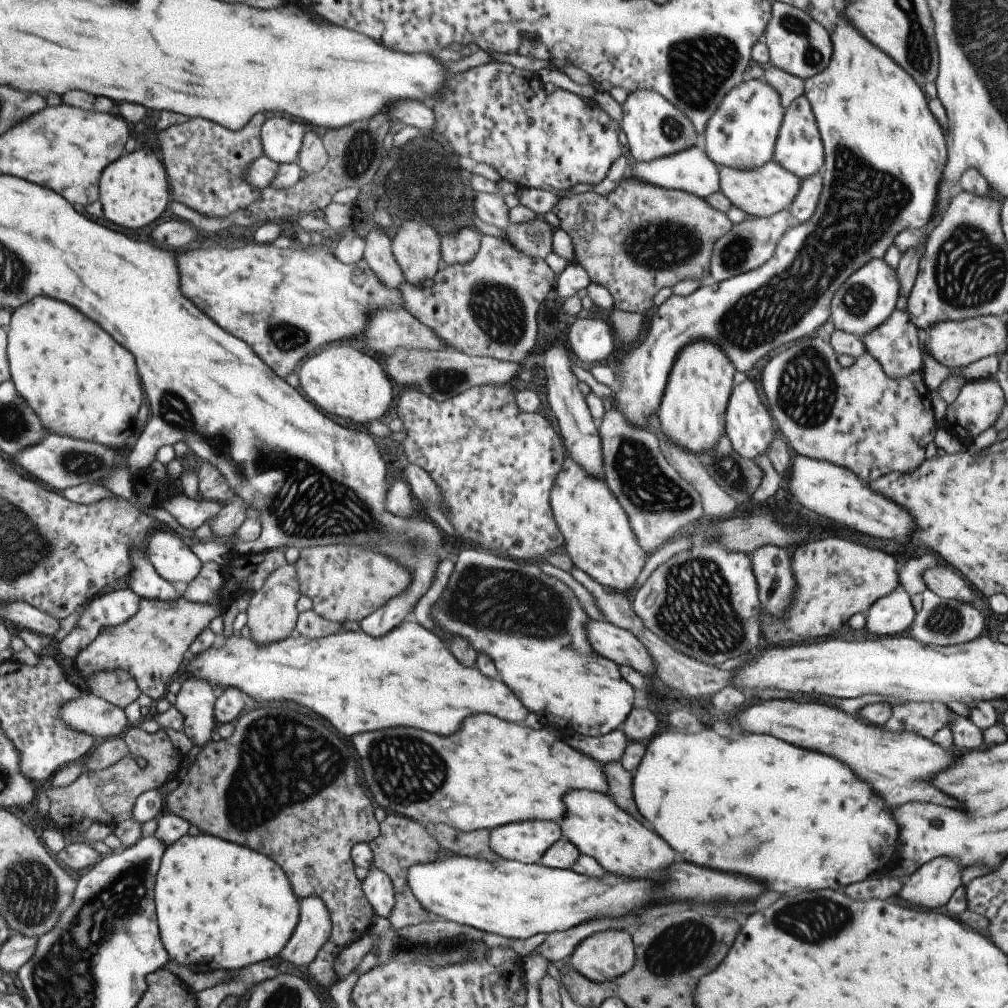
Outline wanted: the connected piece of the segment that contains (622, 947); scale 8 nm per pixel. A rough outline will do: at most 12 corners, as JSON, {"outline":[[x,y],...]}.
{"outline":[[623,930],[585,937],[568,964],[593,982],[634,963]]}

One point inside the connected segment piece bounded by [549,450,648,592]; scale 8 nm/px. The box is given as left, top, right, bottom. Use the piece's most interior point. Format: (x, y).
(596, 533)

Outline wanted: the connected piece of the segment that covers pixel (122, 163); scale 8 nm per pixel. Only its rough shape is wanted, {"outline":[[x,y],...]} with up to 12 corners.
{"outline":[[149,148],[98,178],[103,216],[127,230],[167,208],[168,180]]}

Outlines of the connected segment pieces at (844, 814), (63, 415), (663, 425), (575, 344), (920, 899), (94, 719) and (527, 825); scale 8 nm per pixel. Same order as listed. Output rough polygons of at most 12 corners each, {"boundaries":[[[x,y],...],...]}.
{"boundaries":[[[653,736],[642,822],[773,892],[891,860],[883,802],[823,754]],[[37,296],[5,331],[10,379],[45,432],[137,436],[131,354]],[[713,341],[681,347],[656,415],[695,456],[724,434],[733,363]],[[576,318],[565,338],[577,364],[614,350],[610,324]],[[937,858],[907,876],[899,898],[937,910],[959,885],[959,868]],[[85,691],[60,708],[62,721],[103,740],[121,736],[124,709]],[[556,822],[491,829],[499,858],[529,864],[559,837]]]}

